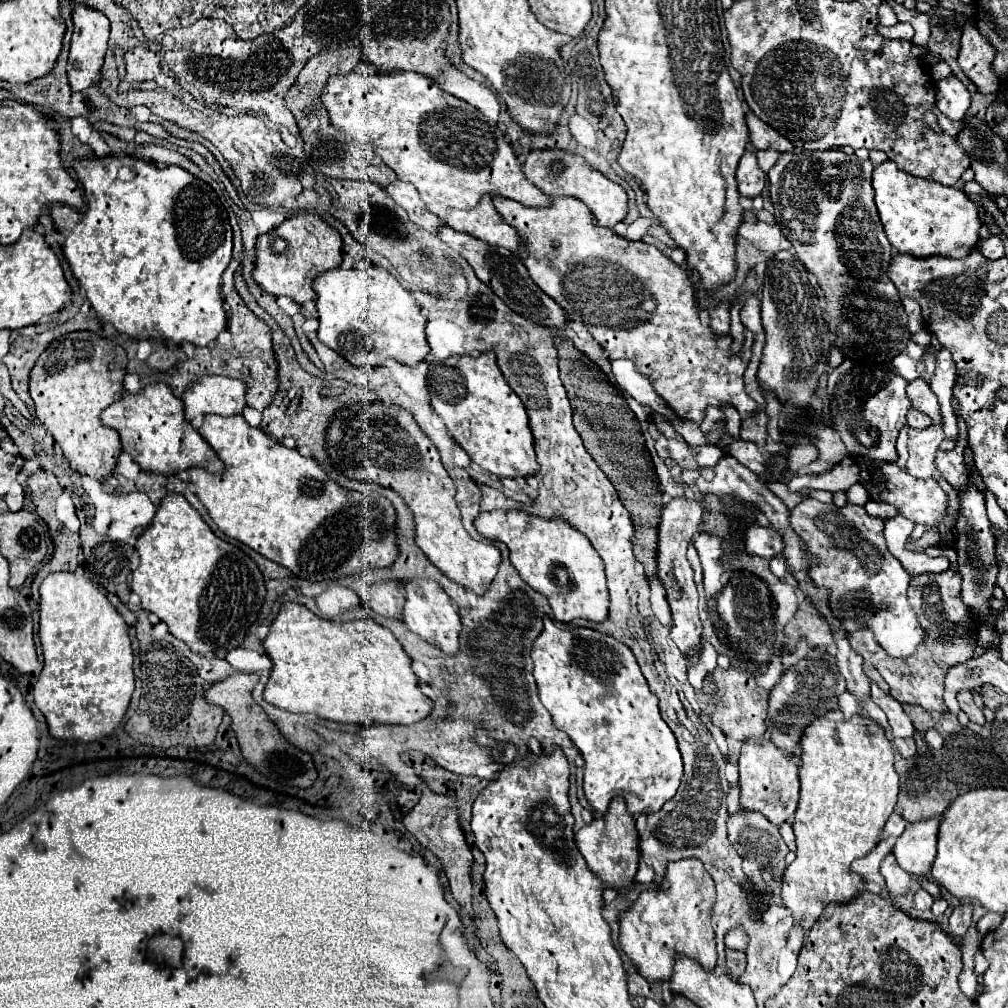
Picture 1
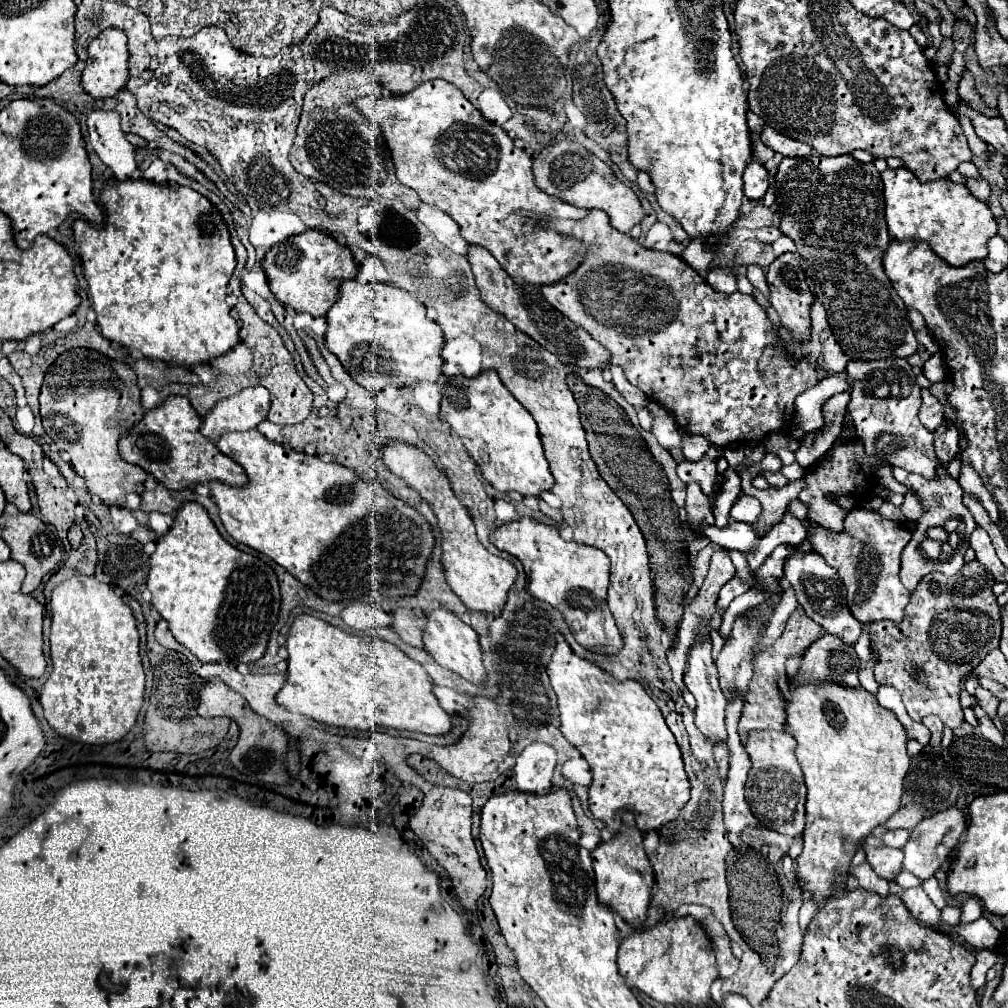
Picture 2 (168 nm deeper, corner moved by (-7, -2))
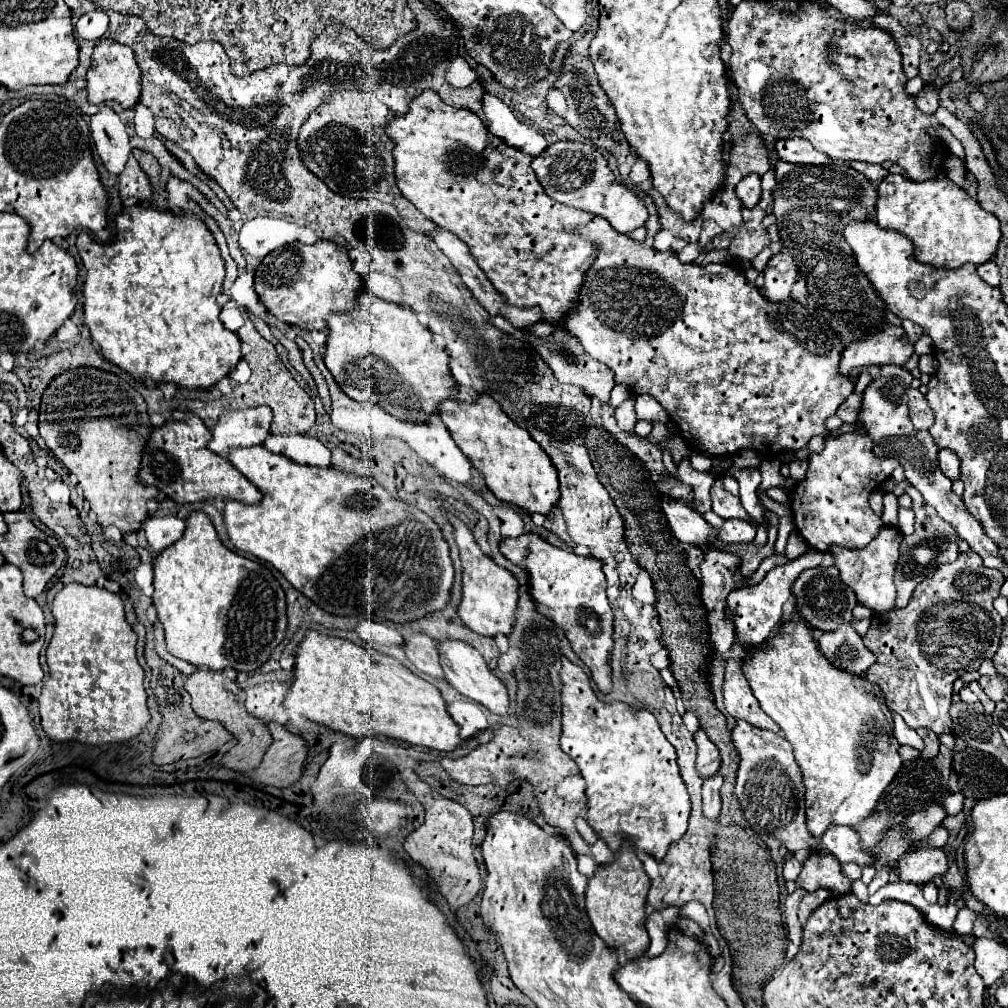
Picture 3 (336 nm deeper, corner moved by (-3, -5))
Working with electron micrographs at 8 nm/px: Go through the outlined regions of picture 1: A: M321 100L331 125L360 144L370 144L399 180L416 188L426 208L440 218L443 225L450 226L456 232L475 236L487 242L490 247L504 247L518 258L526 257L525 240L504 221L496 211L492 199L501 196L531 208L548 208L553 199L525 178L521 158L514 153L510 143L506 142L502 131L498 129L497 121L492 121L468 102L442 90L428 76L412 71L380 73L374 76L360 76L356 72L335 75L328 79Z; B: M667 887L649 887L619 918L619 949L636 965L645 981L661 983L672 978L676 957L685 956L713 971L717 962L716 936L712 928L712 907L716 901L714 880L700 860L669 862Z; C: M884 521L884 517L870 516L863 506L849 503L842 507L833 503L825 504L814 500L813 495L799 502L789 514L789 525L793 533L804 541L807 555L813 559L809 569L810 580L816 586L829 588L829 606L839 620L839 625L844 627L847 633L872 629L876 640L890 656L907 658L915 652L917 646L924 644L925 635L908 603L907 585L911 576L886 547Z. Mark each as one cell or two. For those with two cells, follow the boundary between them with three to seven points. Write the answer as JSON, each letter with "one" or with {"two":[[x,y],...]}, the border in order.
{"A":"one","B":"one","C":"one"}

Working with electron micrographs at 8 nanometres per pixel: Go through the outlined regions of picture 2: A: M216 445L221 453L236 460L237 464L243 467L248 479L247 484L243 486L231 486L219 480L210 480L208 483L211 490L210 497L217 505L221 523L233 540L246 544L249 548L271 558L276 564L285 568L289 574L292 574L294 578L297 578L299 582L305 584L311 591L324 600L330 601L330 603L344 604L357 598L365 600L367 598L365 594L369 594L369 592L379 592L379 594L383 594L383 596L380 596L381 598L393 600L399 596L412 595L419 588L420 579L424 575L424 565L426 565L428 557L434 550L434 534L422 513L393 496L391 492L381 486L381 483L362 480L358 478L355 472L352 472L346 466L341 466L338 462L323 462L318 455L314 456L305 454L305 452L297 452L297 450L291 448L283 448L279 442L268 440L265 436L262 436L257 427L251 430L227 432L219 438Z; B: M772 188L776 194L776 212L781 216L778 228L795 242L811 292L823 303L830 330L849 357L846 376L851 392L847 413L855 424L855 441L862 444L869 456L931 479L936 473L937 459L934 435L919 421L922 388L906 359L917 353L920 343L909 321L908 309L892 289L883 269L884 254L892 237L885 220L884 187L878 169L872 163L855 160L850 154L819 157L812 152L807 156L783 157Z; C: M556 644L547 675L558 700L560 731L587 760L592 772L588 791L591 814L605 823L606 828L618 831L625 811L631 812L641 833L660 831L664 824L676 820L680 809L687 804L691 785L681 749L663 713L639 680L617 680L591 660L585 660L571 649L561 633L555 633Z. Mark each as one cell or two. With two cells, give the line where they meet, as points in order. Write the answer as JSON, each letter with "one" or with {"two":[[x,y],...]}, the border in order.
{"A":"one","B":{"two":[[849,359],[867,360],[885,357],[902,357],[905,359]]},"C":"one"}

